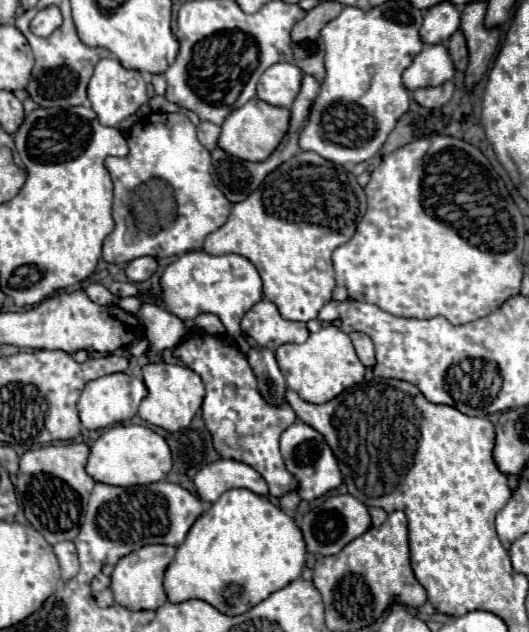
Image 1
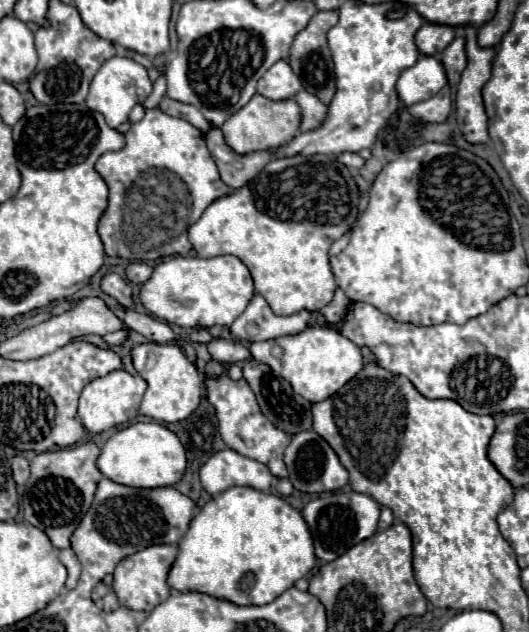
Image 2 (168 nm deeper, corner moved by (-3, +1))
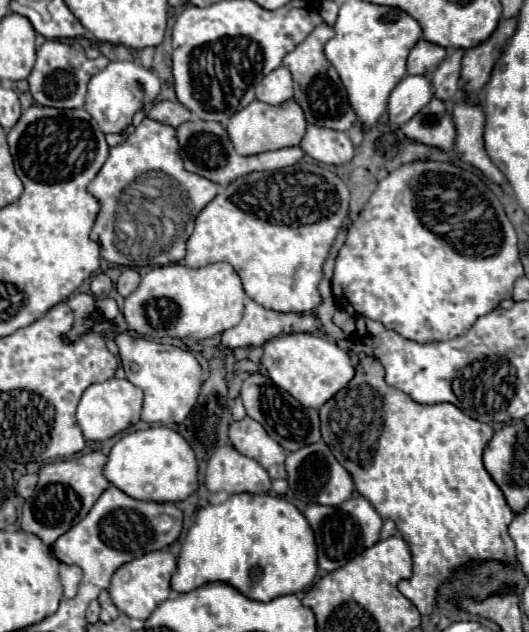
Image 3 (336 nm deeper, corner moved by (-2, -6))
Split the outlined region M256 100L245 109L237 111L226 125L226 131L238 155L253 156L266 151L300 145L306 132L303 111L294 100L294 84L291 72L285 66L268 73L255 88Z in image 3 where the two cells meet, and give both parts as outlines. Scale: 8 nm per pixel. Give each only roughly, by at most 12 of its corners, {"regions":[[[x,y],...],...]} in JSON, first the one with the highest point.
{"regions":[[[291,72],[268,73],[255,88],[256,100],[279,105],[294,99]],[[294,99],[253,100],[225,128],[238,155],[300,145],[306,119]]]}

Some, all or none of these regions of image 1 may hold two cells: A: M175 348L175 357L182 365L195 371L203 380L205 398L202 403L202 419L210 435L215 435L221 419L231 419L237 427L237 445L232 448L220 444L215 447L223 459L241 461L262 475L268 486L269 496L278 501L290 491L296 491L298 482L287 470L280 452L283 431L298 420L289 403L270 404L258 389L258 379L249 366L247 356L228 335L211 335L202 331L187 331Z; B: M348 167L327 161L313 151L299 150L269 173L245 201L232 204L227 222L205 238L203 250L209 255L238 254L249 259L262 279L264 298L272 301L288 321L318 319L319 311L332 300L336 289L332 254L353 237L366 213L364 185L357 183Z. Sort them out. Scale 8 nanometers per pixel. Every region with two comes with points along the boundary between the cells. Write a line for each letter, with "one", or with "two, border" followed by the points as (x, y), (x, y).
A: one
B: one

